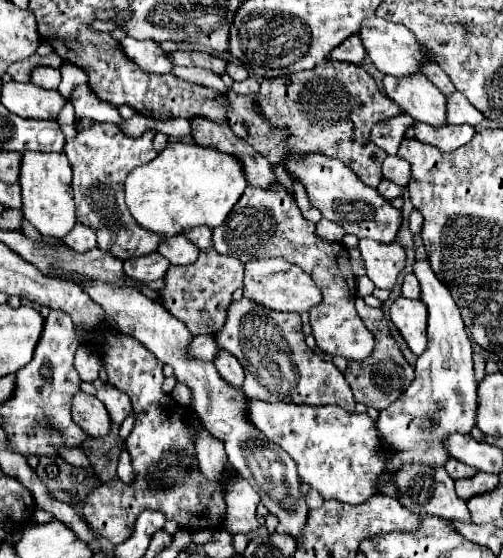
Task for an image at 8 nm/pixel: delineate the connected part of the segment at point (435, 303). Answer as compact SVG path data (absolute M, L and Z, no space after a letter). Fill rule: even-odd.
M428 259L414 261L414 275L418 277L422 287L420 299L428 307L428 347L418 357L416 379L412 381L412 385L400 395L396 403L382 409L376 421L382 443L392 447L390 463L380 475L378 485L382 481L392 483L392 473L402 463L444 465L448 461L448 453L442 447L444 437L448 437L450 433L470 433L470 429L476 425L474 417L478 405L478 383L472 369L472 345L458 305L432 271Z

